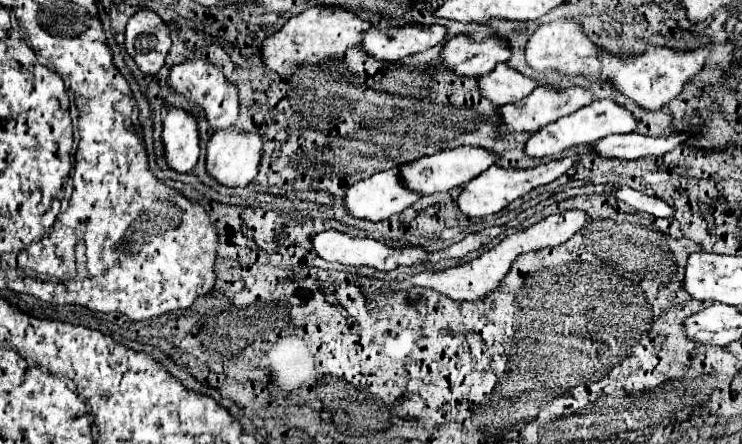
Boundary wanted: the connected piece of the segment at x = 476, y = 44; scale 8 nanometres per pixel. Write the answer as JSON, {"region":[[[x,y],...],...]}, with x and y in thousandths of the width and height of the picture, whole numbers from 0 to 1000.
{"region":[[[613,81],[600,95],[589,140],[592,149],[608,158],[613,171],[651,171],[673,140],[686,135],[686,126],[686,104],[673,81],[656,90]]]}

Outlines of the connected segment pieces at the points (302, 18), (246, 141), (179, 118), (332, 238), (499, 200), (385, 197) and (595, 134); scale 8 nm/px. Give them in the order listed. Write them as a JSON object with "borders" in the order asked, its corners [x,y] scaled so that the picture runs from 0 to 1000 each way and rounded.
{"borders":[[[[419,14],[411,27],[395,36],[376,72],[354,90],[352,131],[363,158],[373,167],[387,167],[392,149],[406,144],[430,144],[438,131],[449,131],[462,122],[468,108],[476,108],[487,95],[489,77],[500,63],[497,50],[481,45],[478,32],[462,18],[441,18],[441,14]]],[[[292,293],[279,320],[276,383],[287,405],[292,405],[301,419],[330,423],[346,396],[349,360],[352,360],[352,306],[349,302],[336,302],[330,293],[325,297]]],[[[228,243],[220,270],[217,324],[225,378],[241,392],[257,387],[268,356],[268,297],[263,266],[244,243]]],[[[449,518],[427,527],[422,536],[422,559],[425,559],[427,577],[441,586],[441,590],[457,590],[465,599],[497,599],[497,604],[505,604],[511,613],[524,613],[535,599],[559,599],[559,595],[575,586],[575,577],[562,577],[559,559],[532,563],[532,559],[524,559],[519,545],[505,541],[505,536],[473,536],[468,527],[449,523]]],[[[767,351],[759,360],[743,360],[737,369],[726,369],[721,378],[713,383],[689,383],[689,378],[673,378],[673,374],[662,374],[656,378],[651,392],[646,392],[646,401],[637,401],[629,419],[624,419],[619,446],[616,446],[616,464],[619,473],[632,486],[632,491],[646,491],[646,486],[659,486],[659,482],[670,482],[675,477],[683,459],[689,459],[691,450],[702,446],[705,437],[710,437],[713,428],[740,414],[745,405],[751,405],[759,387],[764,387],[772,369],[778,365],[778,351]]],[[[524,378],[508,387],[500,401],[476,410],[462,441],[465,473],[484,495],[511,500],[530,482],[543,477],[565,450],[565,437],[557,437],[538,410],[538,383]]],[[[823,225],[796,230],[786,243],[780,243],[775,257],[759,261],[751,275],[745,275],[743,284],[735,284],[726,297],[721,297],[710,315],[705,347],[710,356],[735,356],[735,351],[745,351],[745,347],[751,347],[761,333],[770,333],[770,329],[778,329],[778,324],[794,324],[794,320],[810,315],[810,311],[823,306],[823,302],[845,302],[845,297],[853,297],[856,288],[858,288],[858,270],[840,239],[834,239]]]]}

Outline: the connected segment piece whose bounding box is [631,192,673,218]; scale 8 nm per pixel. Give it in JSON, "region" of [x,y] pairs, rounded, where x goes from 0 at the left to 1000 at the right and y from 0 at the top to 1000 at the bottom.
{"region":[[[856,432],[850,441],[850,455],[853,455],[853,468],[864,468],[867,477],[875,477],[880,486],[899,491],[899,486],[907,482],[907,468],[899,455],[894,455],[891,446],[883,446],[883,441],[869,441],[869,437]]]}

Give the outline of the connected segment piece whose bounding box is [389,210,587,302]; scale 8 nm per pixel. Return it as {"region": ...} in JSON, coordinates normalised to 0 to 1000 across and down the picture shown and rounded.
{"region":[[[764,473],[764,477],[743,482],[735,495],[729,495],[726,505],[721,505],[710,518],[691,523],[675,550],[670,550],[667,559],[656,563],[654,572],[648,572],[646,581],[640,581],[640,586],[635,586],[624,599],[602,604],[602,608],[594,608],[594,613],[567,613],[567,617],[559,617],[559,622],[549,622],[538,635],[524,640],[524,653],[535,658],[535,653],[549,653],[549,649],[557,649],[557,644],[567,644],[567,649],[578,649],[589,662],[597,662],[608,676],[635,676],[635,680],[648,676],[656,662],[662,662],[678,635],[678,626],[689,608],[697,577],[702,577],[708,568],[716,568],[716,563],[729,563],[729,559],[737,559],[737,554],[753,554],[753,550],[764,545],[772,527],[778,527],[786,514],[788,495],[791,495],[791,486],[783,473]]]}

